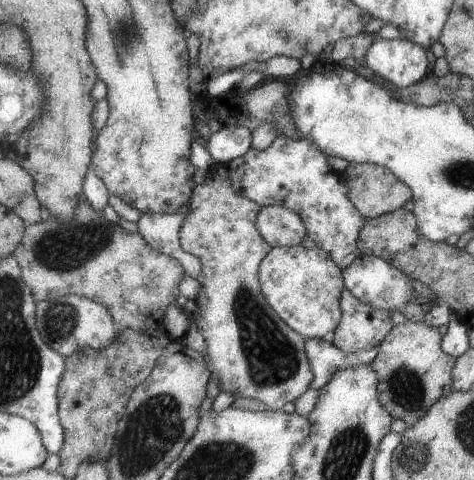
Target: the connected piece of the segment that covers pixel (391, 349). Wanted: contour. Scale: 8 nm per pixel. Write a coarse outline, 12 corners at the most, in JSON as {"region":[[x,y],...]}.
{"region":[[408,318],[367,365],[393,420],[414,425],[452,392],[456,358]]}

